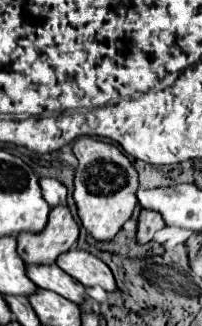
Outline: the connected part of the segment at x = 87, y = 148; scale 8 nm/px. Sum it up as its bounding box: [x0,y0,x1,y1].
[73,138,137,240]

